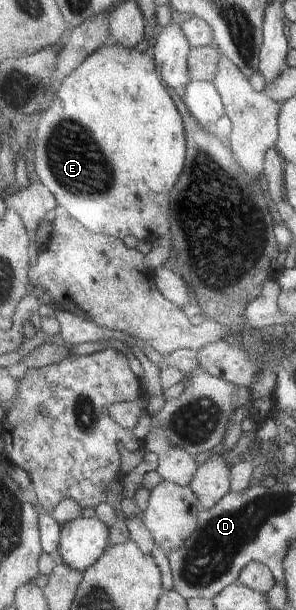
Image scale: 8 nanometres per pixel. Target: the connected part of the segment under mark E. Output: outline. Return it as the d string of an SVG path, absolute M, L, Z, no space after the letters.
M106 43L100 50L97 50L84 60L84 64L70 76L66 77L57 90L55 98L50 102L50 106L39 114L37 119L36 133L36 160L35 173L42 184L50 189L59 205L62 205L82 226L96 234L105 234L114 238L124 240L128 237L138 238L138 240L156 240L158 236L170 236L170 190L174 188L176 180L180 178L184 164L186 164L186 154L188 154L187 132L180 114L179 107L176 106L175 99L172 98L158 74L158 67L155 64L154 55L148 52L139 52L138 49L130 48L120 44Z

